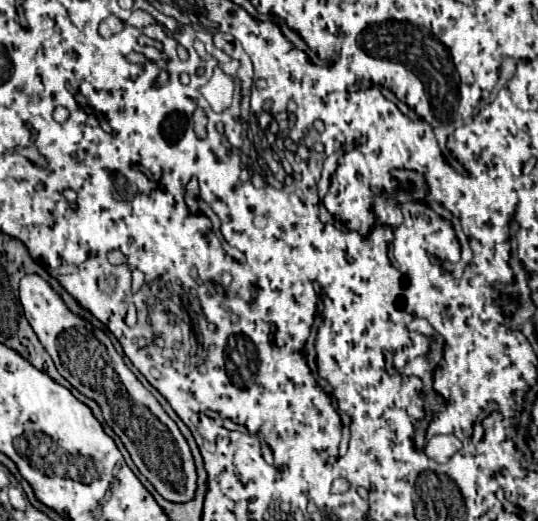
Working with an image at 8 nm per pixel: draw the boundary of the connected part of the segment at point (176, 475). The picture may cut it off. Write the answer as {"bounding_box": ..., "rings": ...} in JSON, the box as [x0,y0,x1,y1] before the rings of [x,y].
{"bounding_box":[19,274,197,504],"rings":[[[27,274],[21,278],[19,300],[23,304],[25,318],[29,320],[43,348],[53,358],[59,374],[75,390],[101,406],[107,426],[121,438],[139,472],[165,500],[177,504],[193,500],[197,490],[197,470],[187,440],[157,398],[137,380],[137,376],[133,380],[133,372],[125,366],[109,336],[91,326],[87,320],[71,314],[59,294],[37,274]]]}

